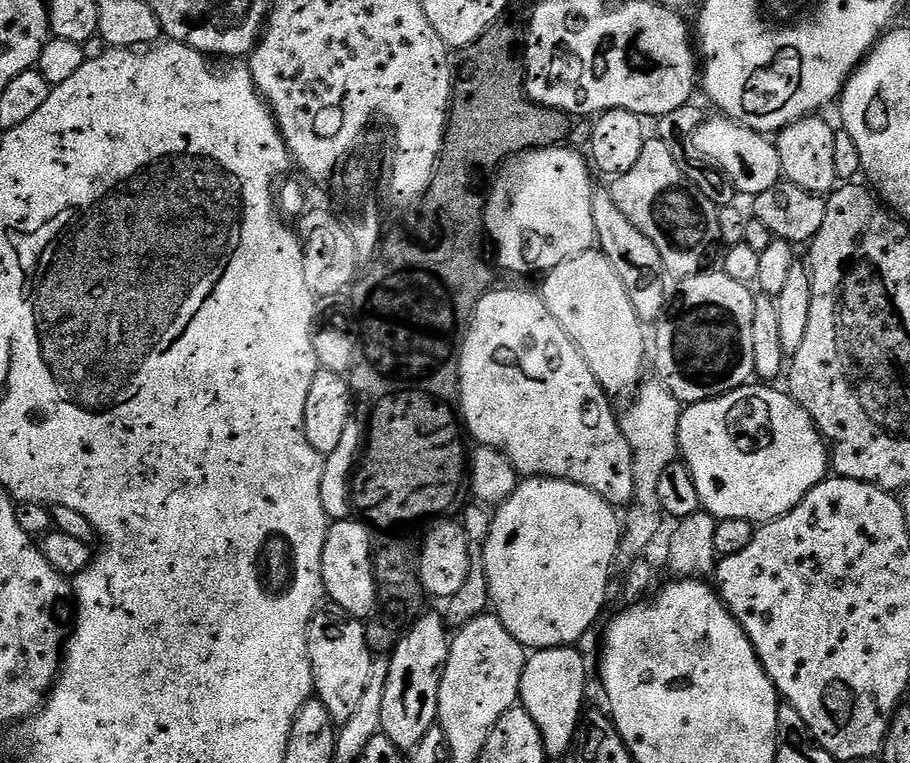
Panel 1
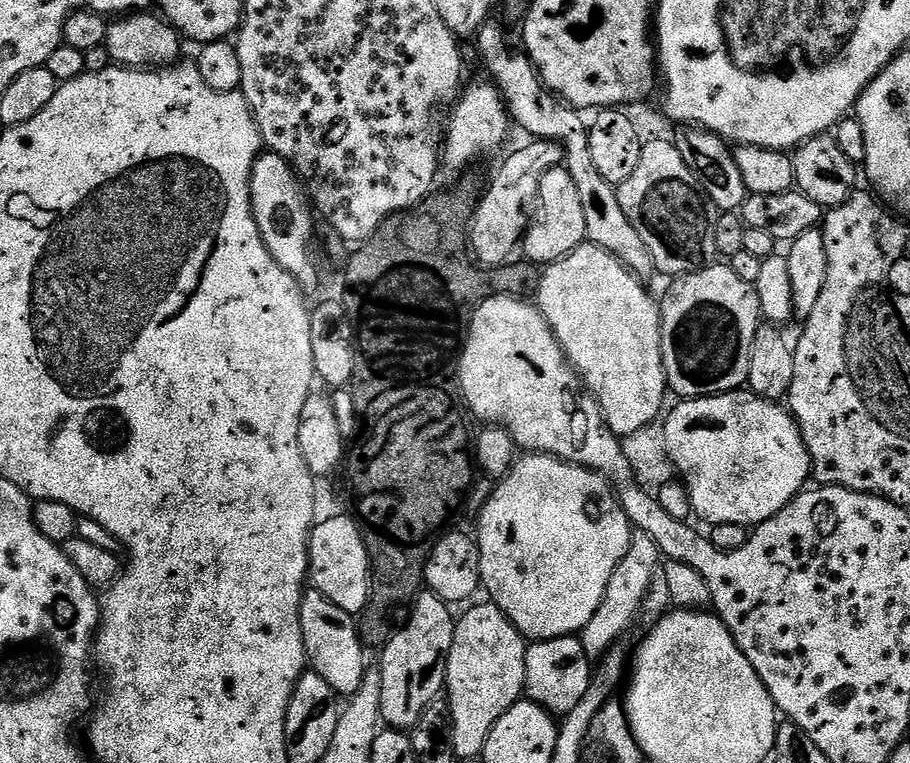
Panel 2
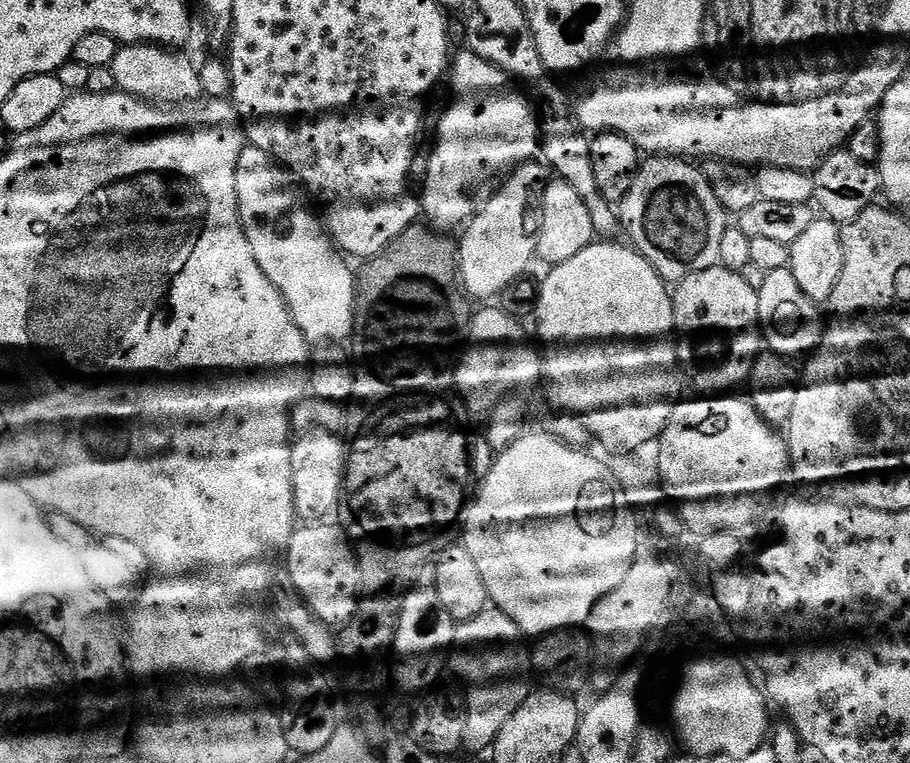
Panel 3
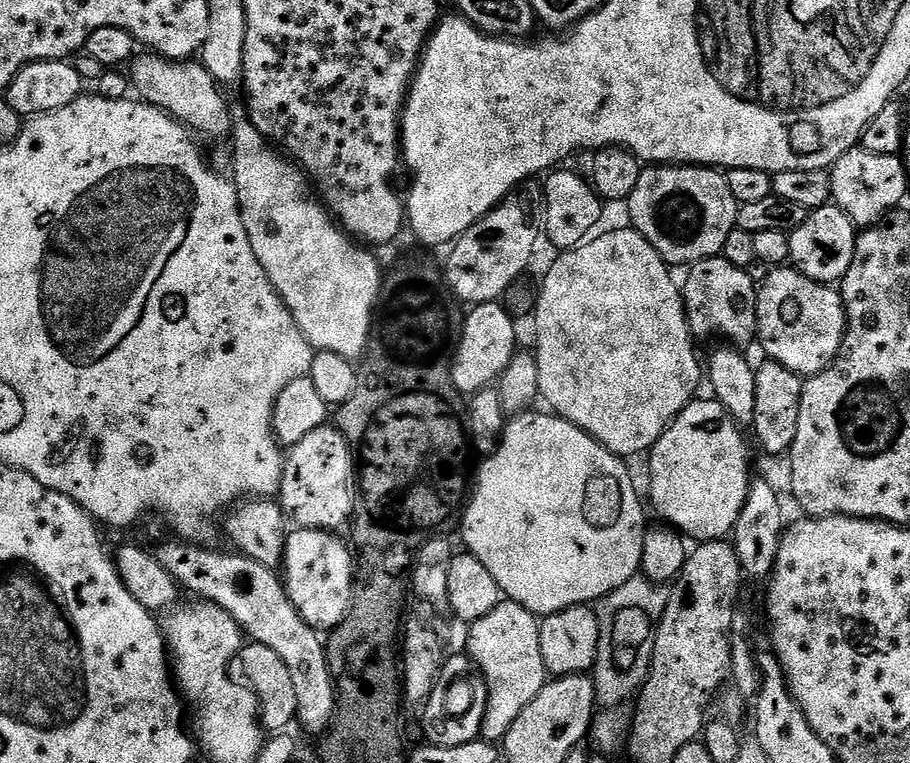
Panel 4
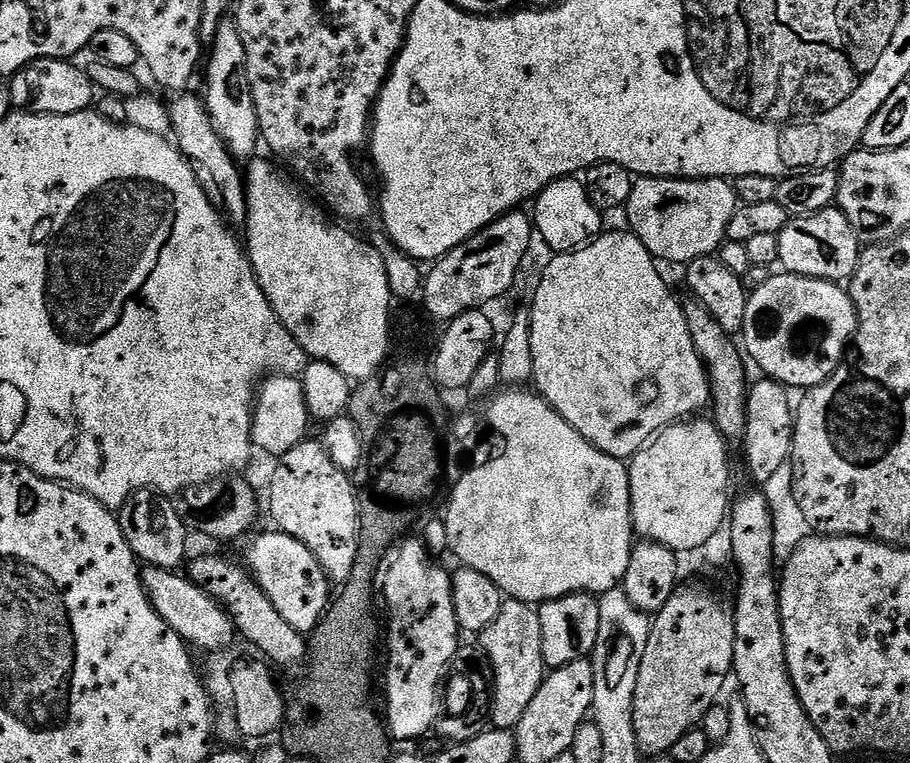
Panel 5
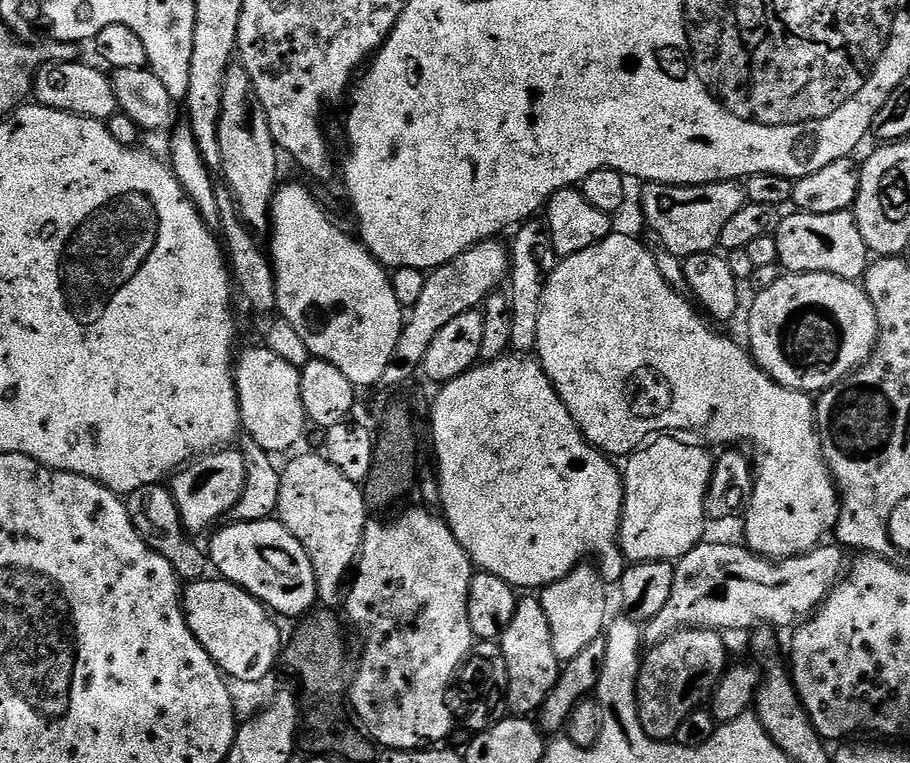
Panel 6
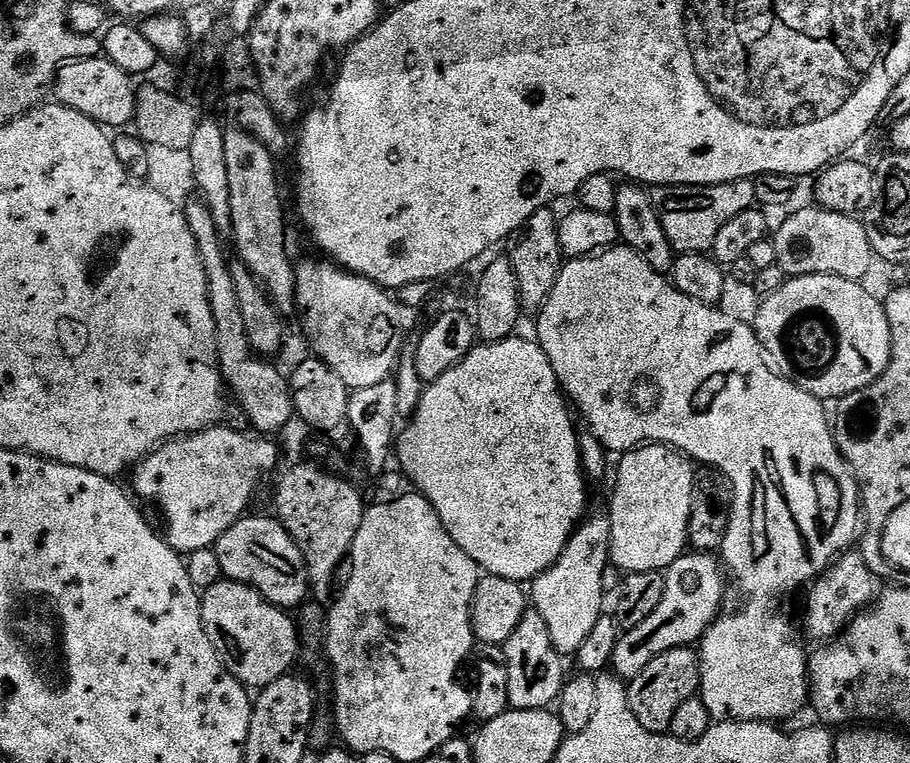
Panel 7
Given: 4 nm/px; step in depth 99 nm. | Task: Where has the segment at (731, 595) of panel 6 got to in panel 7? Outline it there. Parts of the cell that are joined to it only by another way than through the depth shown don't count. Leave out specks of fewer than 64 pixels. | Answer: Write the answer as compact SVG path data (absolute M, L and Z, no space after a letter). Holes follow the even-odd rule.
M692 550L679 556L663 573L665 590L653 614L640 626L621 635L618 646L614 646L614 658L610 665L611 671L621 680L630 682L638 678L638 674L642 674L654 658L666 654L666 650L686 648L703 640L716 617L721 615L725 607L726 572L715 555L707 556L706 553L704 550ZM849 550L836 557L835 564L807 589L808 605L804 608L804 628L816 642L831 642L852 622L853 616L865 611L877 599L878 578L866 566L859 550Z

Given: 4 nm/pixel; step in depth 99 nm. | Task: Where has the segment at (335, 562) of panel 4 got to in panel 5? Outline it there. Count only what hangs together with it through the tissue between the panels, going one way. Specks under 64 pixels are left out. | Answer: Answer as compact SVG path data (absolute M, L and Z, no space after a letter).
M271 530L272 532L264 532L261 536L253 535L251 537L252 545L248 548L247 567L254 575L257 584L269 596L270 602L277 608L278 613L282 614L282 618L286 620L294 628L294 630L311 634L324 618L324 613L330 607L330 596L328 600L328 588L330 589L330 581L324 568L316 561L316 555L307 548L302 542L298 542L293 536L287 536L285 532L279 530Z

